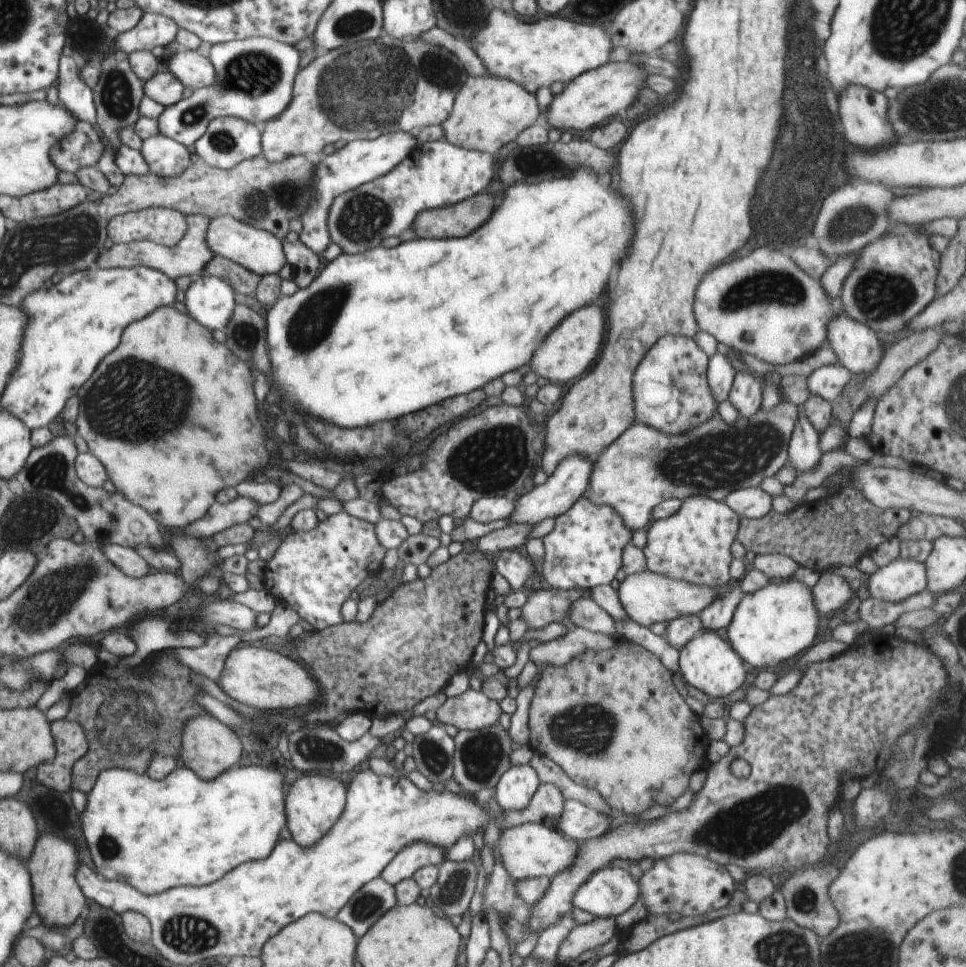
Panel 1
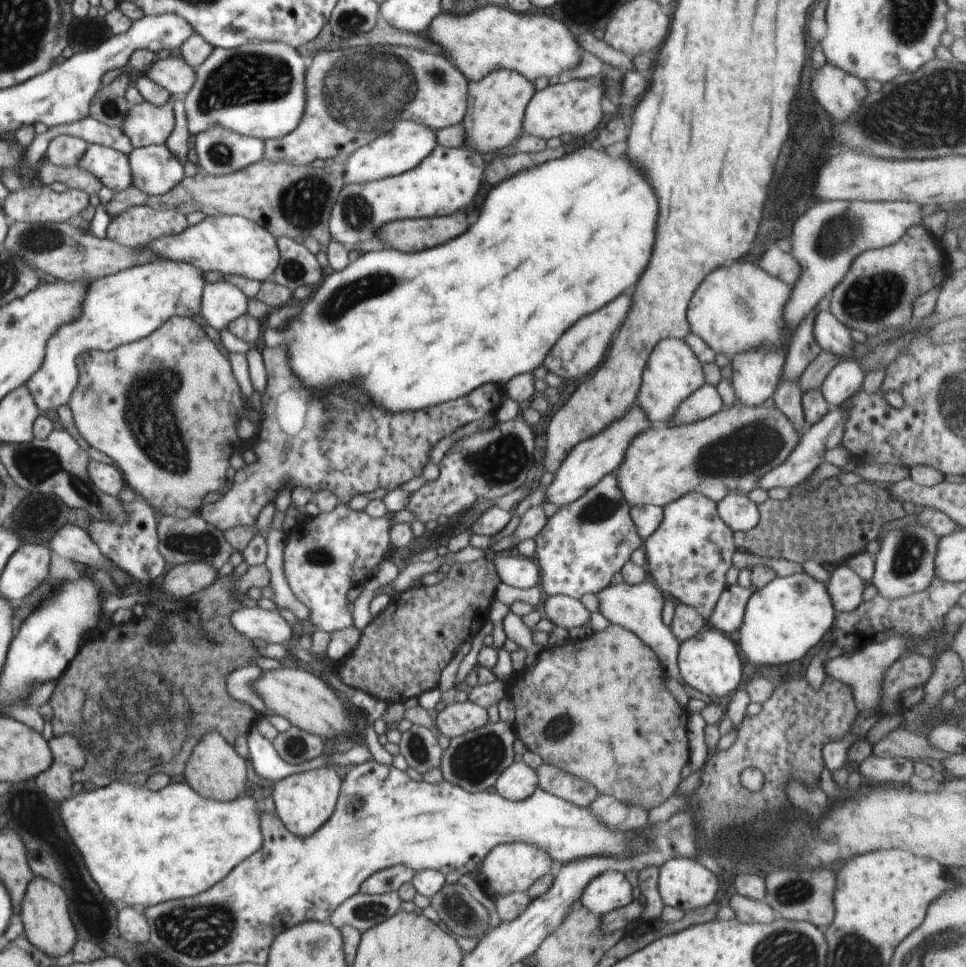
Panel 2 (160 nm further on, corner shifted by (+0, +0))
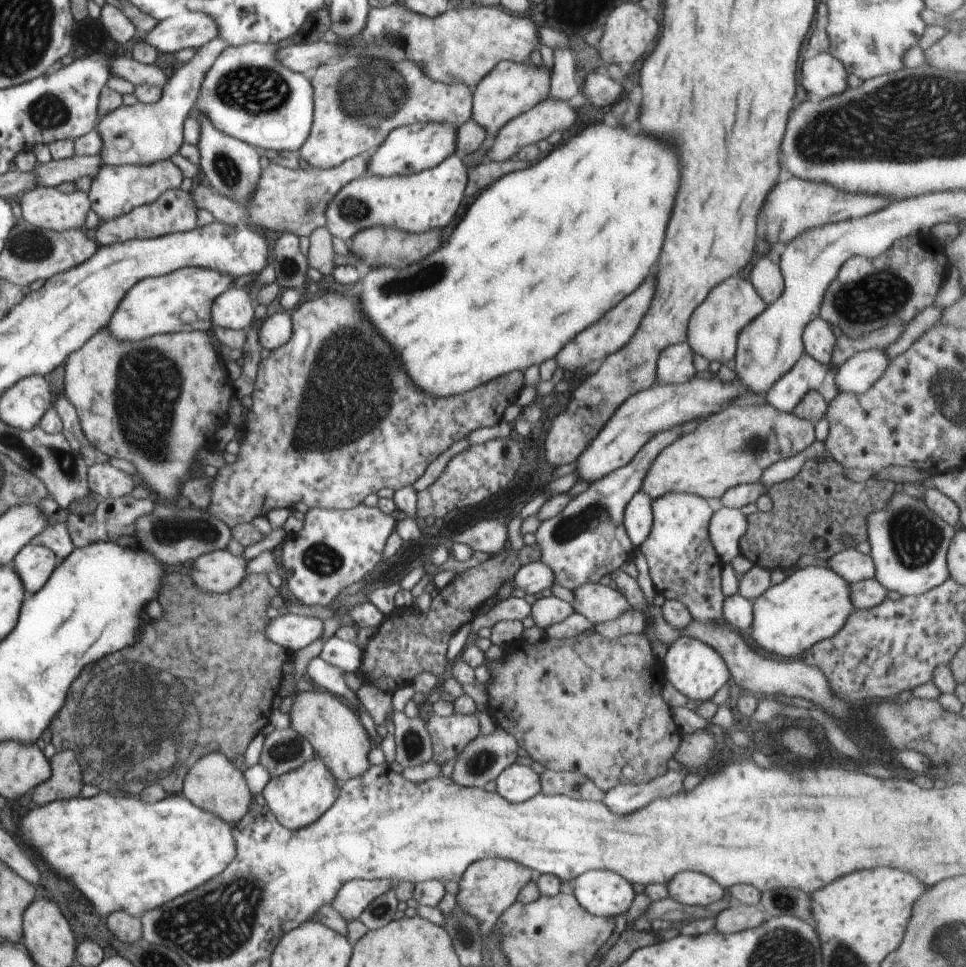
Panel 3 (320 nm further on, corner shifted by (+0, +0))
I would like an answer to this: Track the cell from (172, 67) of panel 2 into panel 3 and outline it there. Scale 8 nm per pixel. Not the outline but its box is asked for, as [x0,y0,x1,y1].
[108,56,169,89]

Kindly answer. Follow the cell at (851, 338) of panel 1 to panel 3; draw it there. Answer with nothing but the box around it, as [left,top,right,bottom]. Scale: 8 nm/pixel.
[803,317,836,365]

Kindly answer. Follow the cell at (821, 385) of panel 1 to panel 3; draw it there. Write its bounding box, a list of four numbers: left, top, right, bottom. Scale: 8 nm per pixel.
[836,350,890,394]

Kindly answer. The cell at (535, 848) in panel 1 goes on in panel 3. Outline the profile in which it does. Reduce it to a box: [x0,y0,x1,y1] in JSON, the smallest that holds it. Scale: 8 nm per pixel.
[456,858,537,939]

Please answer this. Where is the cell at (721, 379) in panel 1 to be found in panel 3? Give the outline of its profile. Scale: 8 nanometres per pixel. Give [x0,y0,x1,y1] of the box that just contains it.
[535,424,682,592]

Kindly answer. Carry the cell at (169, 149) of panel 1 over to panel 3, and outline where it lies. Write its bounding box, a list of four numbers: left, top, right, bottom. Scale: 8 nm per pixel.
[88,159,183,222]

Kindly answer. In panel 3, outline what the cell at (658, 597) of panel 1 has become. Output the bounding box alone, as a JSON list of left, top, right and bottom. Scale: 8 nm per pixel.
[572,584,638,625]

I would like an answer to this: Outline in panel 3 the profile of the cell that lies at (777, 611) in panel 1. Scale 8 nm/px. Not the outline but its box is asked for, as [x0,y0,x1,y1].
[752,566,854,658]

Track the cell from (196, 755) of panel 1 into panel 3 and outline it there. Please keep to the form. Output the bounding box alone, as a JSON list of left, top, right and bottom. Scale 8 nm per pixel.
[182,751,254,825]

